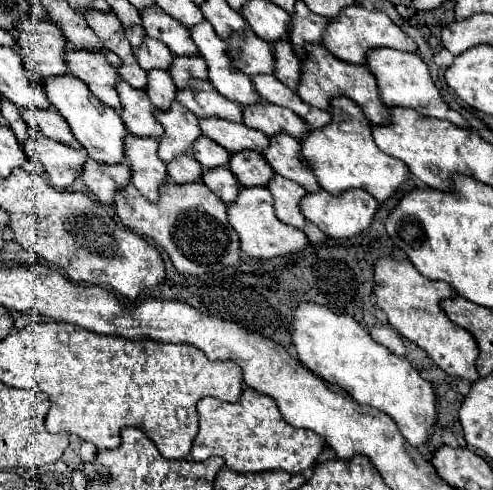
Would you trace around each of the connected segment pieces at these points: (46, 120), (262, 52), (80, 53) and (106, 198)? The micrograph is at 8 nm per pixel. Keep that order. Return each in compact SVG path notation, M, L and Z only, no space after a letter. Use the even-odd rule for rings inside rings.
M21 110L23 118L39 128L47 138L55 140L55 142L63 142L75 150L81 150L83 146L73 138L73 132L69 130L65 118L61 118L61 114L57 114L57 110Z
M249 28L229 38L229 54L233 64L247 76L275 74L273 48L267 42L261 42L261 38Z
M67 50L65 60L69 62L69 70L73 76L81 78L89 90L107 106L119 110L121 100L115 90L117 82L121 80L119 68L121 58L113 52L87 52L87 50Z
M89 158L89 162L85 162L85 170L81 172L81 178L101 204L113 204L115 192L131 184L131 170L127 164L101 166L99 162L93 162Z

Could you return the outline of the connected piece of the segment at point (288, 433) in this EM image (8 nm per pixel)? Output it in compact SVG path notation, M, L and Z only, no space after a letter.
M245 388L241 400L235 404L217 398L203 398L197 404L197 412L199 434L191 448L191 458L197 462L211 456L221 456L231 470L241 474L271 470L301 474L309 466L317 464L317 458L325 448L325 440L319 434L287 424L275 400L253 388Z

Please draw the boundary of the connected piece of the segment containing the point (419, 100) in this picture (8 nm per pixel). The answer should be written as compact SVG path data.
M377 48L367 54L367 66L375 74L377 84L379 84L379 96L383 98L383 102L389 108L413 108L413 110L421 112L423 116L449 120L451 124L455 124L459 128L469 128L467 120L443 102L439 90L435 88L435 84L431 80L427 64L417 54L399 52L393 48Z

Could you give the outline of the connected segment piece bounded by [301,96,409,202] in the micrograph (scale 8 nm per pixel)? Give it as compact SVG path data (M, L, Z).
M335 96L331 100L331 116L333 122L325 130L311 130L301 142L301 152L309 160L321 188L337 196L353 188L363 188L377 202L387 202L407 182L409 168L377 148L373 142L373 124L369 124L361 106L355 106L353 100Z

